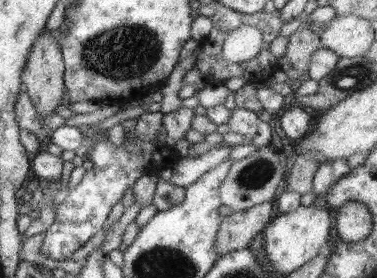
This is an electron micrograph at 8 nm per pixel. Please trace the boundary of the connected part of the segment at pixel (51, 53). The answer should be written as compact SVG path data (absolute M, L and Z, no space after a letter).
M45 31L35 39L31 53L27 55L27 61L22 73L23 88L25 88L27 95L31 97L35 109L37 109L37 117L41 123L43 117L53 115L55 109L62 103L67 104L66 101L66 87L64 84L64 61L62 57L59 39L56 39L47 31Z

